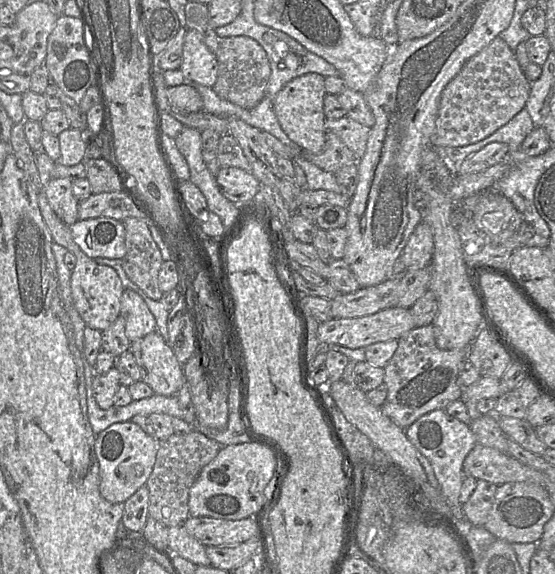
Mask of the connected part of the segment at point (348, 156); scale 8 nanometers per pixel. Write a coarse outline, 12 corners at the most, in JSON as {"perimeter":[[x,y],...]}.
{"perimeter":[[327,131],[321,153],[300,150],[320,169],[336,173],[356,162],[338,135]]}

